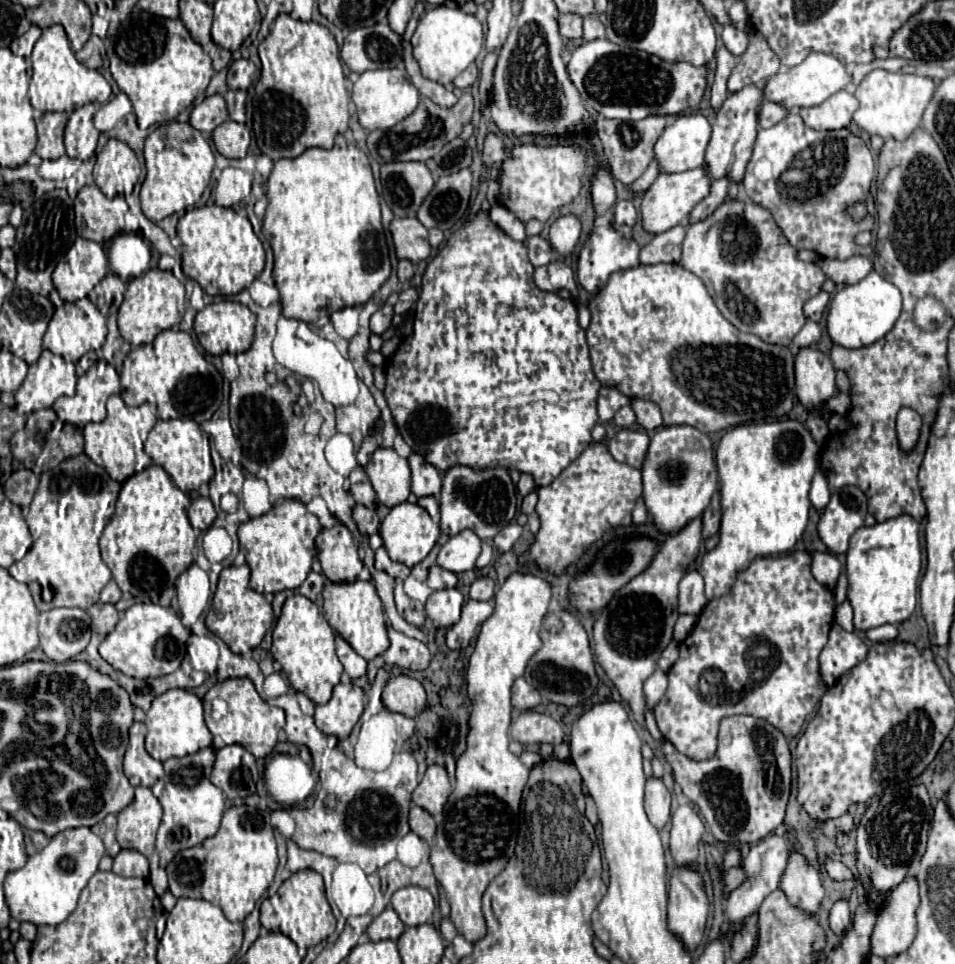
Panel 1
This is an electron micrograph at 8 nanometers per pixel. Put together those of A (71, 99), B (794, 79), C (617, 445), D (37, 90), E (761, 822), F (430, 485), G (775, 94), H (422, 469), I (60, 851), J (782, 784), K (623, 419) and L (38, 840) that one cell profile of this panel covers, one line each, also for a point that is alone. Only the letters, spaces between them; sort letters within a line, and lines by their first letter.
A D
B G
C
E J
F H
I
K
L

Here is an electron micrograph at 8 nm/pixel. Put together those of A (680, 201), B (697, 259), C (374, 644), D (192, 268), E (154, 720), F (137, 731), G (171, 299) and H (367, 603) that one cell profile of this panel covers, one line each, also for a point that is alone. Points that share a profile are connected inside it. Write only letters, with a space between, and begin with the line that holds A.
A
B
C H
D
E
F
G

